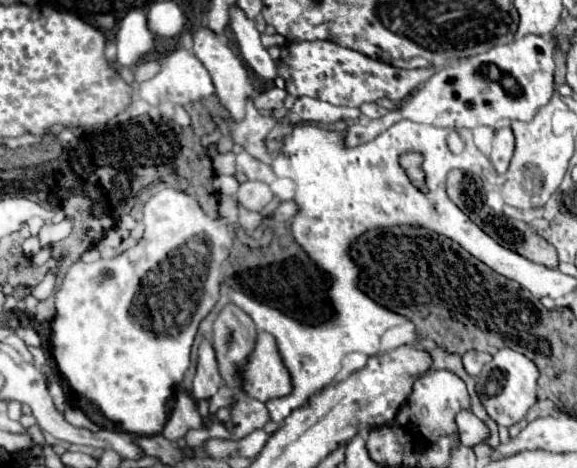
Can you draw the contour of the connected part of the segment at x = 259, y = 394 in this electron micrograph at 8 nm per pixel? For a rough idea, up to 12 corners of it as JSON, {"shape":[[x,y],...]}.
{"shape":[[260,332],[244,366],[244,394],[288,396],[292,378],[276,338]]}

